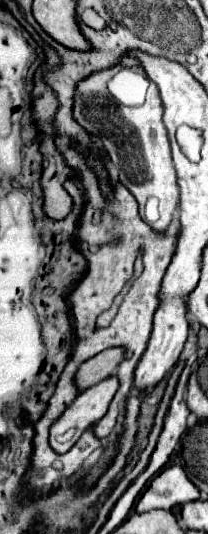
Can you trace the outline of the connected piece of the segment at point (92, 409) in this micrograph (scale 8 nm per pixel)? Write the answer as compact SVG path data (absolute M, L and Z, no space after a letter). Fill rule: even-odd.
M109 377L87 391L79 393L75 401L61 413L61 417L51 425L49 445L55 453L67 453L85 429L95 425L105 413L119 387L117 377Z

